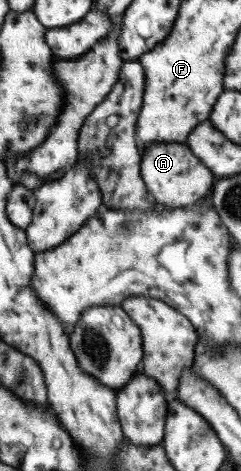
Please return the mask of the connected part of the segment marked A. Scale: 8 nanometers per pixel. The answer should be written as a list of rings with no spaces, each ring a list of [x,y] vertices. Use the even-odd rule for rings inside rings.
[[[152,143],[141,150],[140,176],[152,200],[166,209],[184,209],[210,194],[214,176],[184,143]]]

